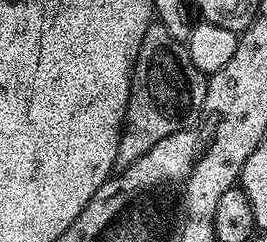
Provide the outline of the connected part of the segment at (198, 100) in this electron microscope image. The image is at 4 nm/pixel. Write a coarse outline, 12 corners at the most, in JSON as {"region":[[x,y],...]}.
{"region":[[149,25],[132,68],[113,174],[193,128],[208,77]]}

